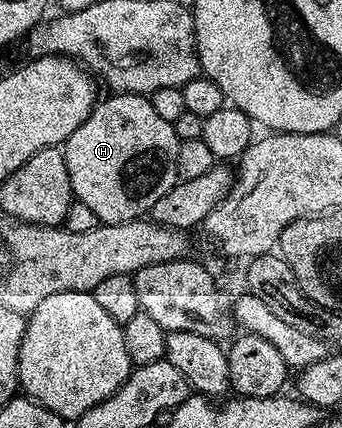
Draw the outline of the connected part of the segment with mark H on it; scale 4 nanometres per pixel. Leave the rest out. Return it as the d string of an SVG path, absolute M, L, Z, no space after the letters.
M111 93L95 105L92 113L72 132L72 136L64 144L70 186L74 189L74 197L79 202L88 204L92 212L96 212L99 223L133 222L149 215L152 204L160 200L175 182L177 174L178 137L174 124L161 118L152 108L149 97L140 94Z

